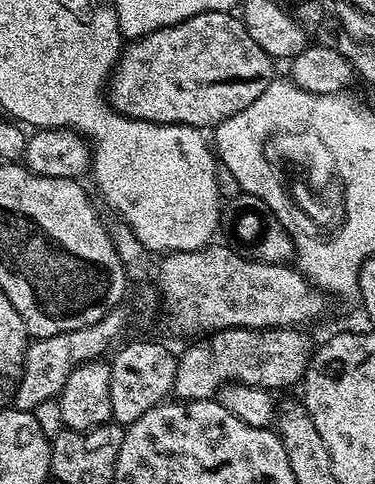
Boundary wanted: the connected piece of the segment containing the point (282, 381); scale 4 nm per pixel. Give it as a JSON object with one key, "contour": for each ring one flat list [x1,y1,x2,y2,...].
{"contour":[[290,327,288,329,218,329,208,335,202,336,185,354,180,354,177,357,177,370,175,371,175,383,173,384,172,396,179,401,208,401,216,398,220,394,221,388,225,385,232,385,234,383,240,383,242,385,254,385,260,389,268,389,270,391,278,391,277,389,289,389,298,384,301,378,304,377,307,367,309,366,309,360,313,358,313,351,315,348,314,342,309,342,309,337,297,327]]}

